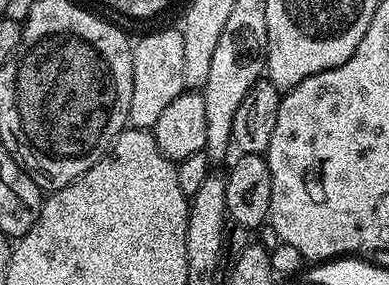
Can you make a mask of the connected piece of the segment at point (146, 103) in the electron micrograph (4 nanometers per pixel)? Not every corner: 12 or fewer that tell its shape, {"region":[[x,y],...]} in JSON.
{"region":[[178,27],[134,41],[130,127],[154,129],[185,91]]}

